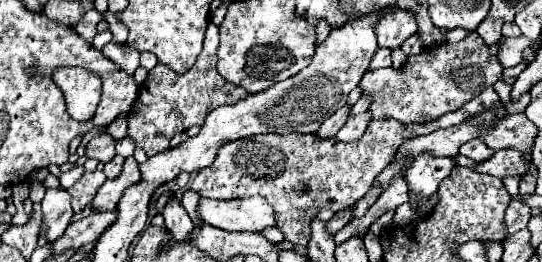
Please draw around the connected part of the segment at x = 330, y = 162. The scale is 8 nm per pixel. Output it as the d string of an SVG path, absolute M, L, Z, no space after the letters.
M383 117L383 119L371 119L367 125L367 131L359 141L343 143L339 139L323 139L317 133L287 133L287 135L253 135L247 139L237 139L227 145L223 145L217 151L215 161L199 171L195 179L191 181L191 189L199 193L201 197L211 197L211 199L235 199L241 195L261 195L265 197L271 207L275 209L275 219L277 227L285 233L285 239L295 243L295 245L307 245L311 237L311 219L325 207L331 211L341 211L357 203L373 185L375 177L393 161L395 151L401 147L403 141L427 135L435 131L437 125L433 123L423 123L423 125L405 125L399 123L397 119Z

